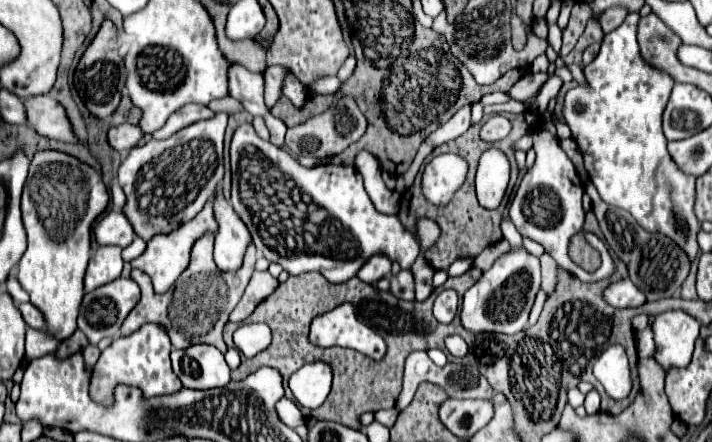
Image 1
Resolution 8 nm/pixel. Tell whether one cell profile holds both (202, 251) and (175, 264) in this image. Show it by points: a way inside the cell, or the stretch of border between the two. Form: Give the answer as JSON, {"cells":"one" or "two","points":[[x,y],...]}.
{"cells":"two","points":[[186,271],[189,265],[193,242],[196,242],[197,238],[201,237],[201,234],[207,232],[215,234]]}

